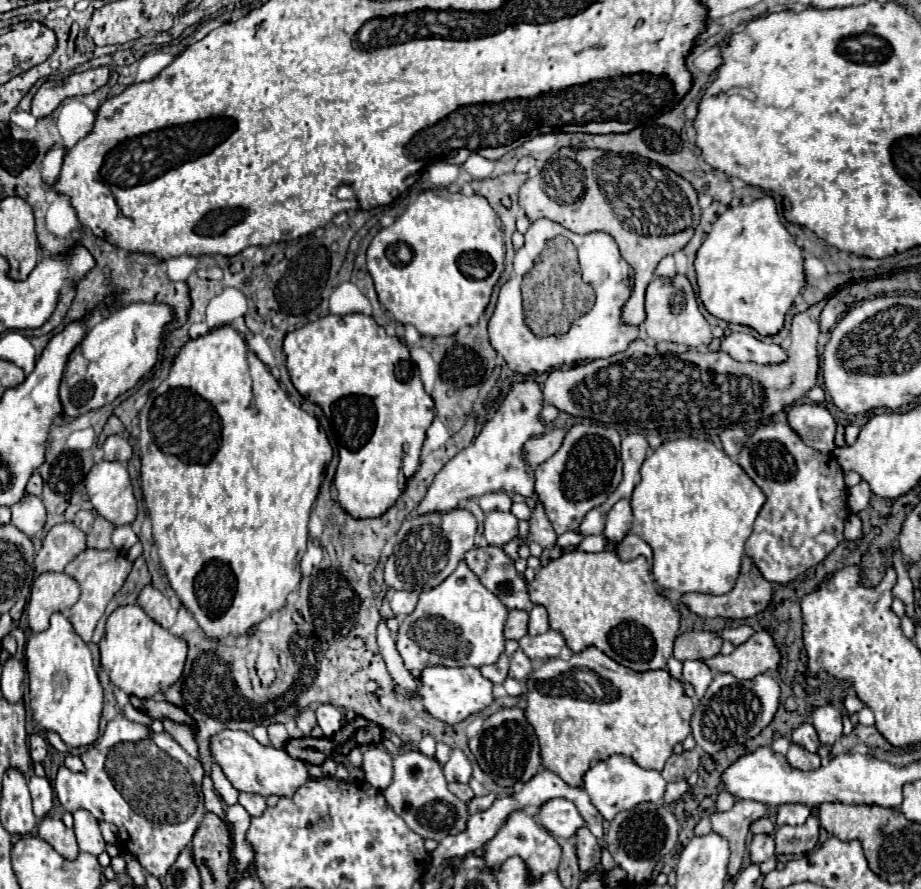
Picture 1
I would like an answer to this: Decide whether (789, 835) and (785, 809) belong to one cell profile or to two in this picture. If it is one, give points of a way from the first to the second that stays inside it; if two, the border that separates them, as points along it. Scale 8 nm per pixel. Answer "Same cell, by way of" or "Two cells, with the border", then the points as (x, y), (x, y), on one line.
Two cells, with the border (777, 827), (782, 827), (785, 825), (803, 826), (804, 822), (807, 822), (807, 819), (813, 813)

